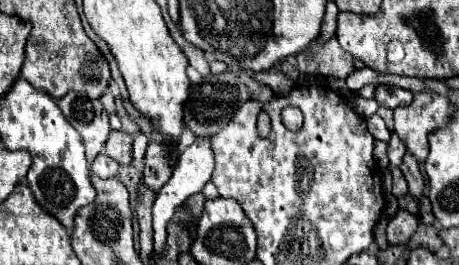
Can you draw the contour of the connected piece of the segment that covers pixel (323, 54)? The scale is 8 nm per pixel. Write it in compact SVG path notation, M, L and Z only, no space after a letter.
M336 37L328 39L326 43L318 45L312 43L306 51L300 51L296 55L298 69L306 75L322 75L322 77L338 77L346 79L354 67L352 67L352 55L344 51Z

